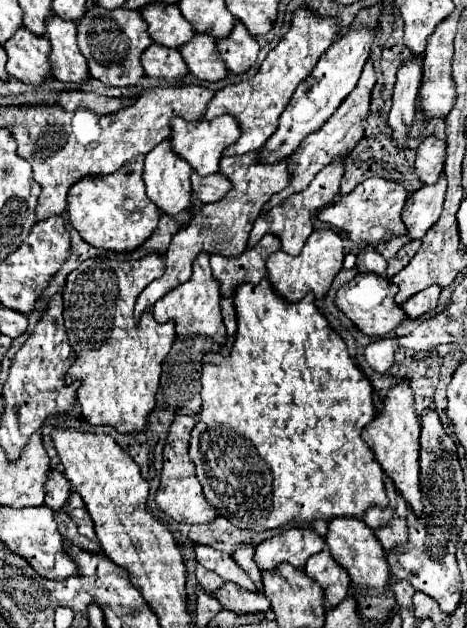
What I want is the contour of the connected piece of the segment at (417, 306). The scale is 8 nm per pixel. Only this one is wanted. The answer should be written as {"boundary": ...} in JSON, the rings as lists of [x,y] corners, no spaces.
{"boundary":[[[430,285],[422,293],[416,293],[414,297],[410,297],[410,301],[404,301],[402,303],[402,309],[406,311],[408,317],[414,319],[414,317],[418,317],[418,315],[422,315],[422,313],[426,313],[426,311],[430,311],[430,309],[436,307],[438,297],[440,297],[440,291],[442,289],[438,285]]]}

